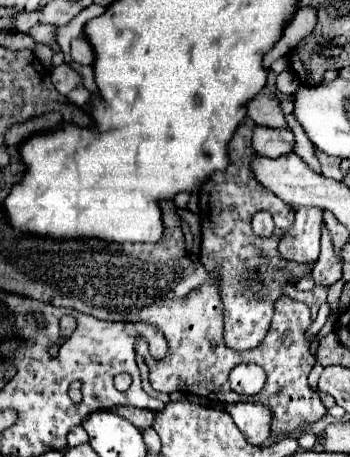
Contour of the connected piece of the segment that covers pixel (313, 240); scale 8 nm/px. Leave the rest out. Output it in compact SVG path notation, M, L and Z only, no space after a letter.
M300 206L296 210L296 220L292 228L280 240L282 258L290 258L300 264L310 264L318 260L322 214L324 210L316 210L312 206Z

